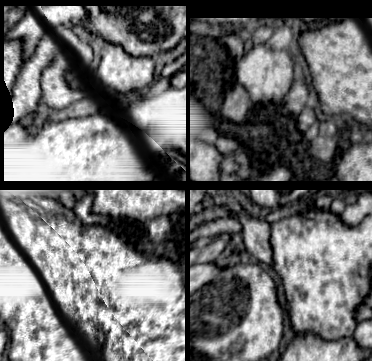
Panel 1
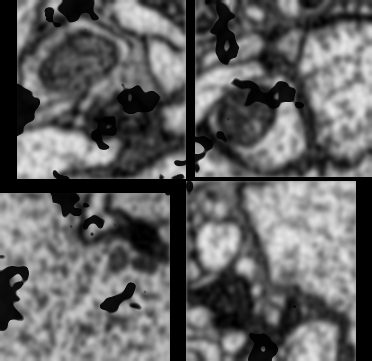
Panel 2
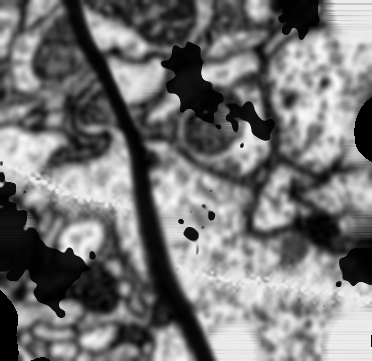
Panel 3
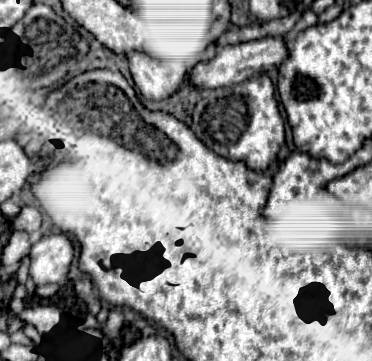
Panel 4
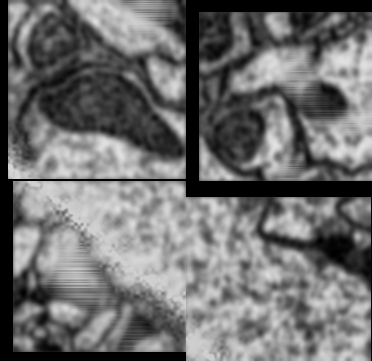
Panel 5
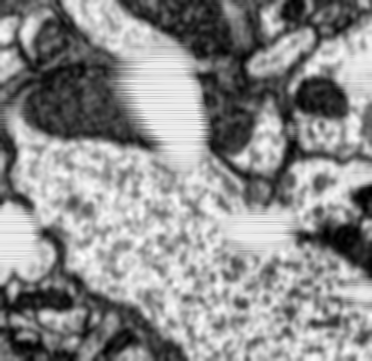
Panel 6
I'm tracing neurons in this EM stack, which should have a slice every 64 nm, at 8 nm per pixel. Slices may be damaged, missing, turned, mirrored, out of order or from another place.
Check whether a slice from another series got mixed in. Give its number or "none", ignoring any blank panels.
none

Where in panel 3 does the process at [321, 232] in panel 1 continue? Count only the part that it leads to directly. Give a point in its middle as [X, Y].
[323, 84]

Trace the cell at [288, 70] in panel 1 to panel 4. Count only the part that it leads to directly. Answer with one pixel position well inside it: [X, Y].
[51, 259]

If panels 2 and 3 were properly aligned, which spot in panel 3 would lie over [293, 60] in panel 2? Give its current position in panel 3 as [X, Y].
[265, 64]

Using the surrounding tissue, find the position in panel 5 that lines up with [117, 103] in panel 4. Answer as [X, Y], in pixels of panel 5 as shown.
[127, 102]

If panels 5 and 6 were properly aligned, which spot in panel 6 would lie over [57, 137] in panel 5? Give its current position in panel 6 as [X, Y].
[55, 143]

